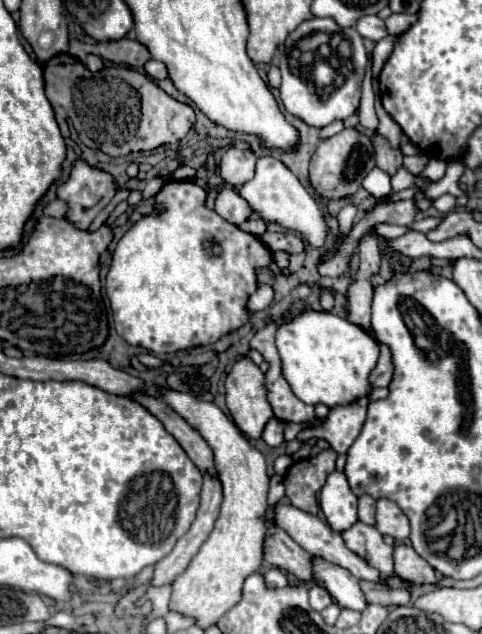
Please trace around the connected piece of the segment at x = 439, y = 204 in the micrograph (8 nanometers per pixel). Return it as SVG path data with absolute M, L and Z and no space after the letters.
M444 194L433 202L433 206L442 214L446 214L455 208L456 197Z

